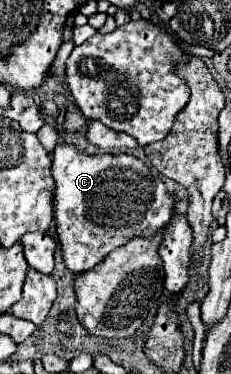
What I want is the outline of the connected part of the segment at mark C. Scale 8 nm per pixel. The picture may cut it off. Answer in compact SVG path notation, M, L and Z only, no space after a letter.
M61 143L53 151L51 173L55 179L55 231L59 235L61 249L65 251L65 265L75 273L93 269L105 259L105 255L125 245L133 237L151 237L157 229L169 223L173 209L177 207L177 199L167 191L165 183L155 179L149 167L133 155L105 153L99 157L89 157L73 145Z

